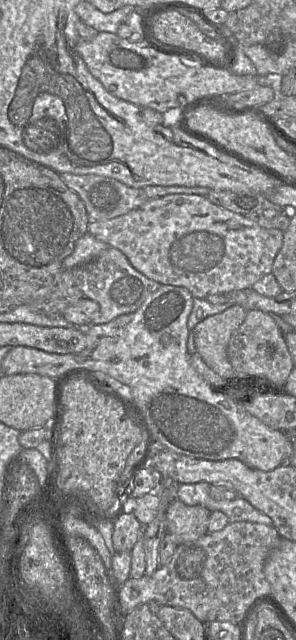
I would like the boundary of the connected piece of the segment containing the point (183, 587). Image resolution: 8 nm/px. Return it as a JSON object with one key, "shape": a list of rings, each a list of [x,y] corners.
{"shape":[[[234,522],[221,531],[180,544],[169,562],[158,567],[153,575],[129,578],[117,588],[120,615],[126,616],[138,605],[154,602],[161,606],[185,608],[204,624],[212,621],[237,623],[256,597],[271,593],[263,568],[280,539],[273,525]]]}

